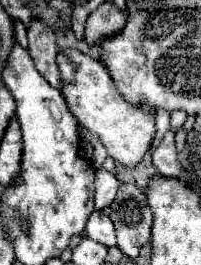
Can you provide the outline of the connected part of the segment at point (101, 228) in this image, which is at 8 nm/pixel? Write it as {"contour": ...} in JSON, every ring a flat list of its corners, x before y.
{"contour":[[95,210,85,226,85,236,91,240,97,240,105,246,115,246,115,230,113,230,113,222,109,220,109,216,105,216,101,210]]}

